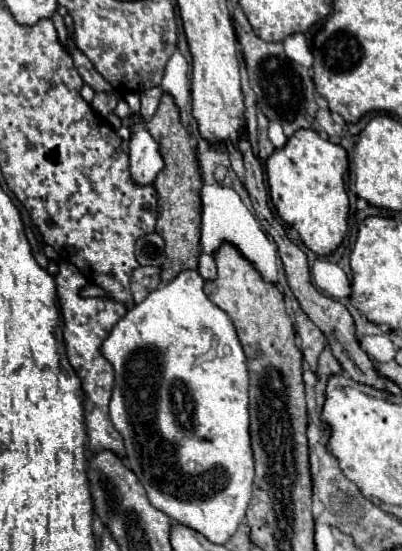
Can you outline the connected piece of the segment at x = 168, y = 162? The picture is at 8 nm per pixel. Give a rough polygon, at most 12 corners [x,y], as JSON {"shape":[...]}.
{"shape":[[170,94],[148,122],[164,168],[154,186],[162,282],[196,270],[202,176]]}

